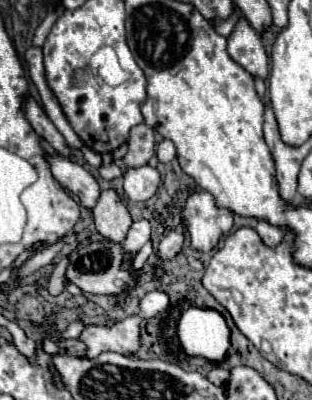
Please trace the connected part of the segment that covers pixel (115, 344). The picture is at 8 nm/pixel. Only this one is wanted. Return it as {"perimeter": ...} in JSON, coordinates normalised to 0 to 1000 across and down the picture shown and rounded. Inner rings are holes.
{"perimeter":[[[410,793],[365,813],[295,813],[256,833],[276,858],[276,893],[314,893],[327,878],[372,878],[423,888],[449,868],[449,803],[442,793]]]}

